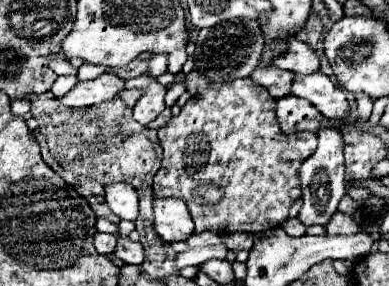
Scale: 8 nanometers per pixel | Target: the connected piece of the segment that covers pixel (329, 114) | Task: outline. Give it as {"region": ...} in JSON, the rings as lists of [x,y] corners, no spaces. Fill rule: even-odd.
{"region":[[[315,71],[313,75],[295,73],[291,93],[311,101],[327,119],[343,119],[347,113],[345,91],[335,87],[333,81],[321,71]]]}

